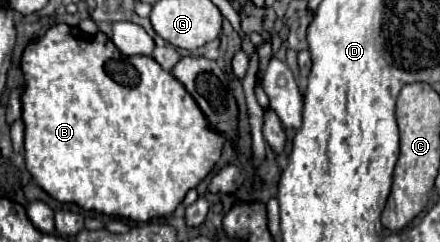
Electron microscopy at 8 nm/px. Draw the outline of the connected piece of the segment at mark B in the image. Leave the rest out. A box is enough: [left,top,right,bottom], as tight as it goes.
[23,25,225,223]

